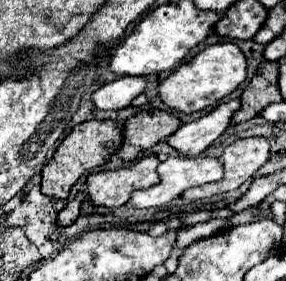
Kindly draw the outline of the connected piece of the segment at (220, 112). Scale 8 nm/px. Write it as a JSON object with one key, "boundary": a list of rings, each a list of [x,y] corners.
{"boundary":[[[239,100],[221,102],[209,114],[189,124],[181,124],[177,132],[167,138],[167,144],[183,156],[199,156],[227,130],[231,116],[239,110],[239,106],[241,106]]]}

